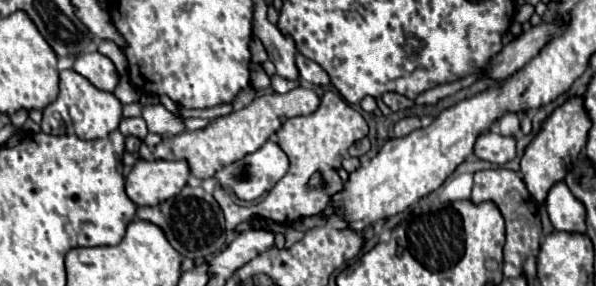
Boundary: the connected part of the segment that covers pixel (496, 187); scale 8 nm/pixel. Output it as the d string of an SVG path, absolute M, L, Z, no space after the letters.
M493 168L493 170L481 170L475 172L475 184L473 184L473 192L469 198L473 204L481 204L481 202L493 202L503 218L505 218L505 230L507 230L507 242L505 242L505 262L513 264L515 268L521 268L523 262L529 256L535 256L539 250L539 242L541 242L541 220L539 220L539 212L537 212L537 204L533 202L533 198L527 194L527 188L523 186L523 180L507 168Z

